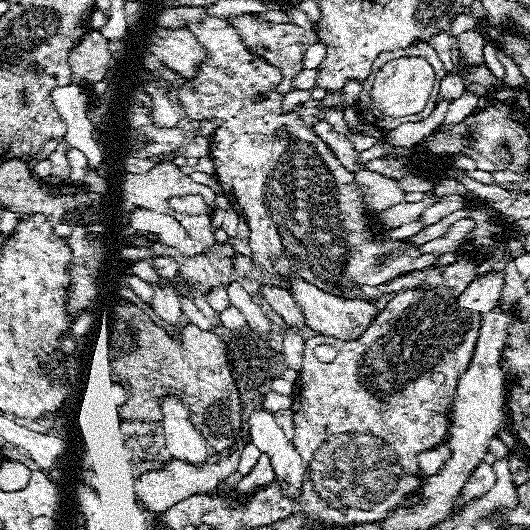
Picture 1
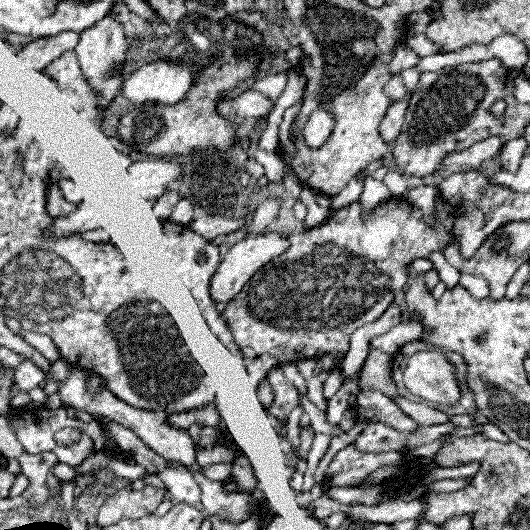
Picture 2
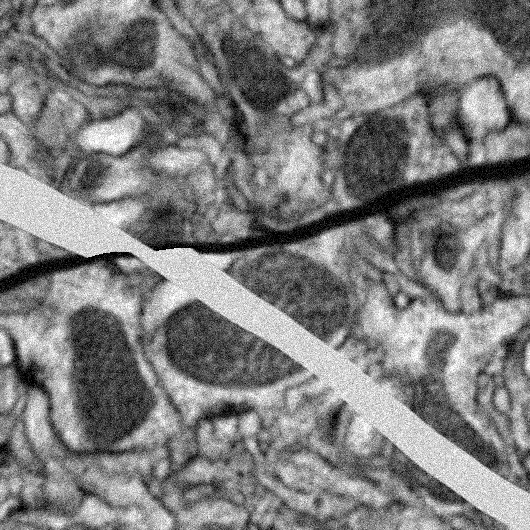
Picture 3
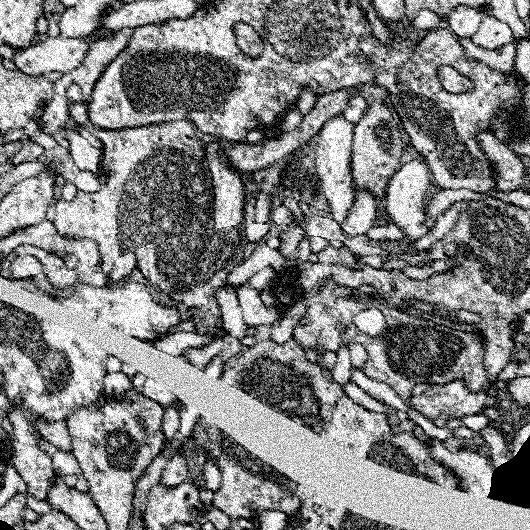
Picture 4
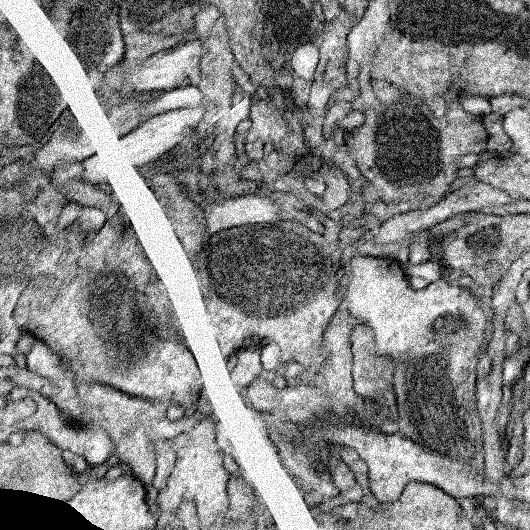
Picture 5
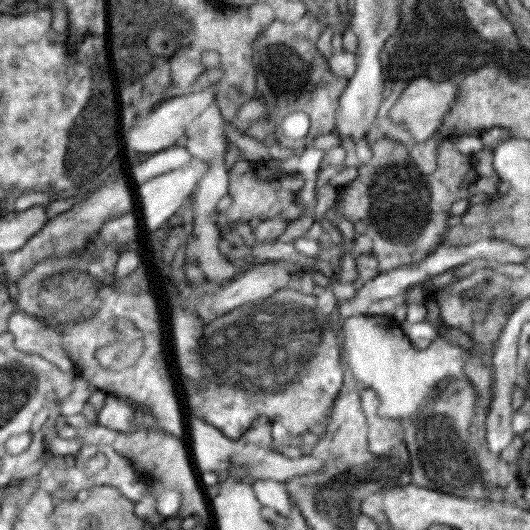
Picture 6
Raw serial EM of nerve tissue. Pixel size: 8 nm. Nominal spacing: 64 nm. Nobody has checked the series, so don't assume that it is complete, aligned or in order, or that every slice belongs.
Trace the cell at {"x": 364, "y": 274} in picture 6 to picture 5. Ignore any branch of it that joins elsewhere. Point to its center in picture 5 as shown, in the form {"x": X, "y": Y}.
{"x": 383, "y": 211}

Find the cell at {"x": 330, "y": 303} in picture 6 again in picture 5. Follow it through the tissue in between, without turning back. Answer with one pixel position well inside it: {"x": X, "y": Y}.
{"x": 333, "y": 228}

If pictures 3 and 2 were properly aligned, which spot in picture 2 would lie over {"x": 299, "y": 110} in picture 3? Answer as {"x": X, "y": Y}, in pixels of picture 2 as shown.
{"x": 376, "y": 54}

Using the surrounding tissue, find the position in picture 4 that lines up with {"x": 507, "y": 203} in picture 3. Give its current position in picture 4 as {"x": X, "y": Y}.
{"x": 123, "y": 527}

